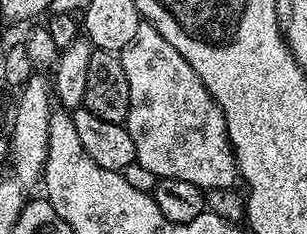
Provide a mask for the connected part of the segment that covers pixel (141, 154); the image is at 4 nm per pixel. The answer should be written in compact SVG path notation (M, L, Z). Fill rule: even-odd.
M140 21L133 44L121 51L121 57L125 80L129 80L129 116L125 125L129 136L133 136L136 163L149 168L156 179L189 180L189 184L197 184L205 192L232 189L239 178L239 165L235 163L235 150L227 135L225 116L185 56L181 56L181 52L177 52L157 28Z

